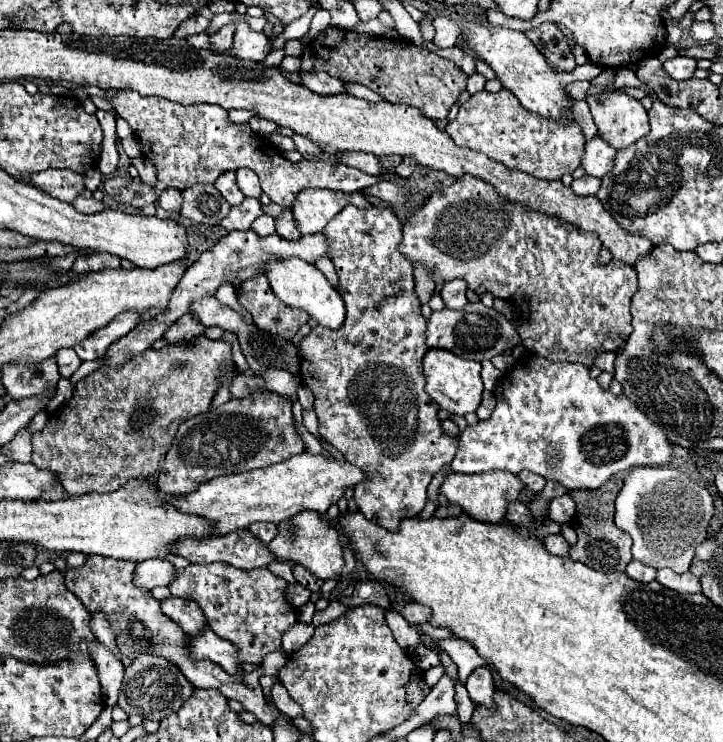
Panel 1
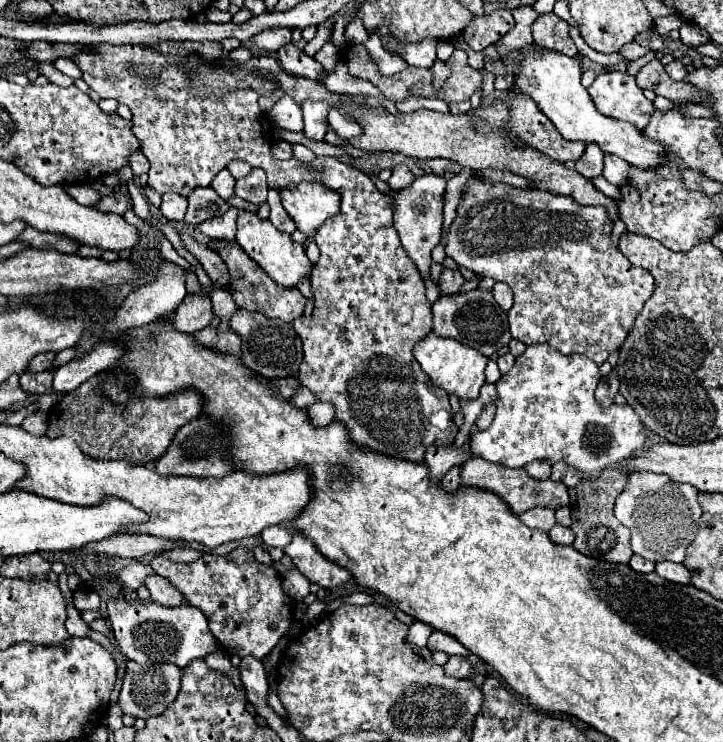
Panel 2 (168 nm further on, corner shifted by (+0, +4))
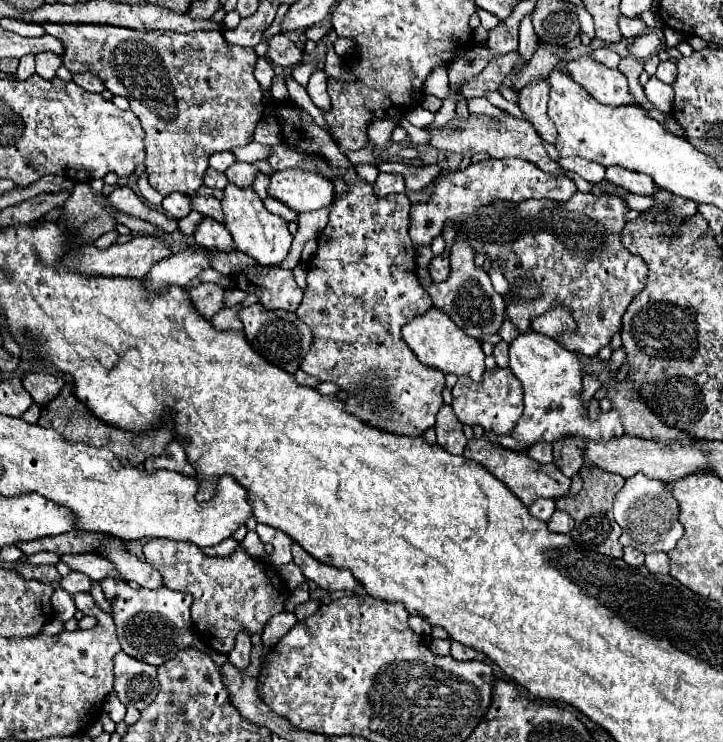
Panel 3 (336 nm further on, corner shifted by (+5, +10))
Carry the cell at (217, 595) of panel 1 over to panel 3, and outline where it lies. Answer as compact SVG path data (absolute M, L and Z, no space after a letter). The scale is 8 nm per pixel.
M151 539L143 547L143 553L145 561L161 573L167 589L193 595L193 627L199 639L219 653L231 653L239 631L245 629L249 635L261 633L265 623L283 611L287 591L281 585L277 569L265 561L249 557L241 547L233 555L221 559L203 555L201 549L191 543Z

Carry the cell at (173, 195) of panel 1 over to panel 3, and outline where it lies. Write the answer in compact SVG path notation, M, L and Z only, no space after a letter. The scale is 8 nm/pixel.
M171 193L163 199L163 209L173 217L173 219L183 219L191 213L191 197L183 193Z

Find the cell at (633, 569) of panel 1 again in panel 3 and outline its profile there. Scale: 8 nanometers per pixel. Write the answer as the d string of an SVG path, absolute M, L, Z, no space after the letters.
M623 547L623 561L625 561L627 565L639 567L639 565L643 565L643 561L645 561L645 555L643 555L641 551L633 549L633 547Z

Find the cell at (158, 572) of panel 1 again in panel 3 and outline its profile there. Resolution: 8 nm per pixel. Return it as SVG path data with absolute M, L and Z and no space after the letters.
M81 553L81 555L63 555L61 557L63 563L67 563L73 571L81 571L85 575L89 575L93 581L101 581L105 577L113 577L119 579L119 573L115 569L115 565L111 565L111 561L97 557L95 553Z

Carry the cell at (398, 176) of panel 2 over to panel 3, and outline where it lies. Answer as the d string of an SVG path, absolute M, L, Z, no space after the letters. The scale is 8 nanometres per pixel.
M379 173L377 181L373 183L373 193L379 197L391 195L391 193L403 193L405 191L405 181L401 175L395 173Z

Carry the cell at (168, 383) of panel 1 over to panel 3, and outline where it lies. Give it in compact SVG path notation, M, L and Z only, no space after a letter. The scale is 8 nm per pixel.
M69 381L65 383L65 387L61 389L61 393L49 405L41 407L39 425L41 427L53 427L69 443L85 443L85 445L91 445L91 447L105 447L105 449L109 449L121 461L121 465L131 465L131 467L141 467L143 461L147 457L151 457L151 455L157 457L159 453L163 453L163 449L173 439L171 429L165 427L165 425L161 429L155 429L155 433L153 431L149 431L149 433L131 433L131 431L121 431L117 427L111 427L111 425L103 423L95 415L91 415L91 411L87 409L87 405L83 405L73 395L73 387L71 387Z

